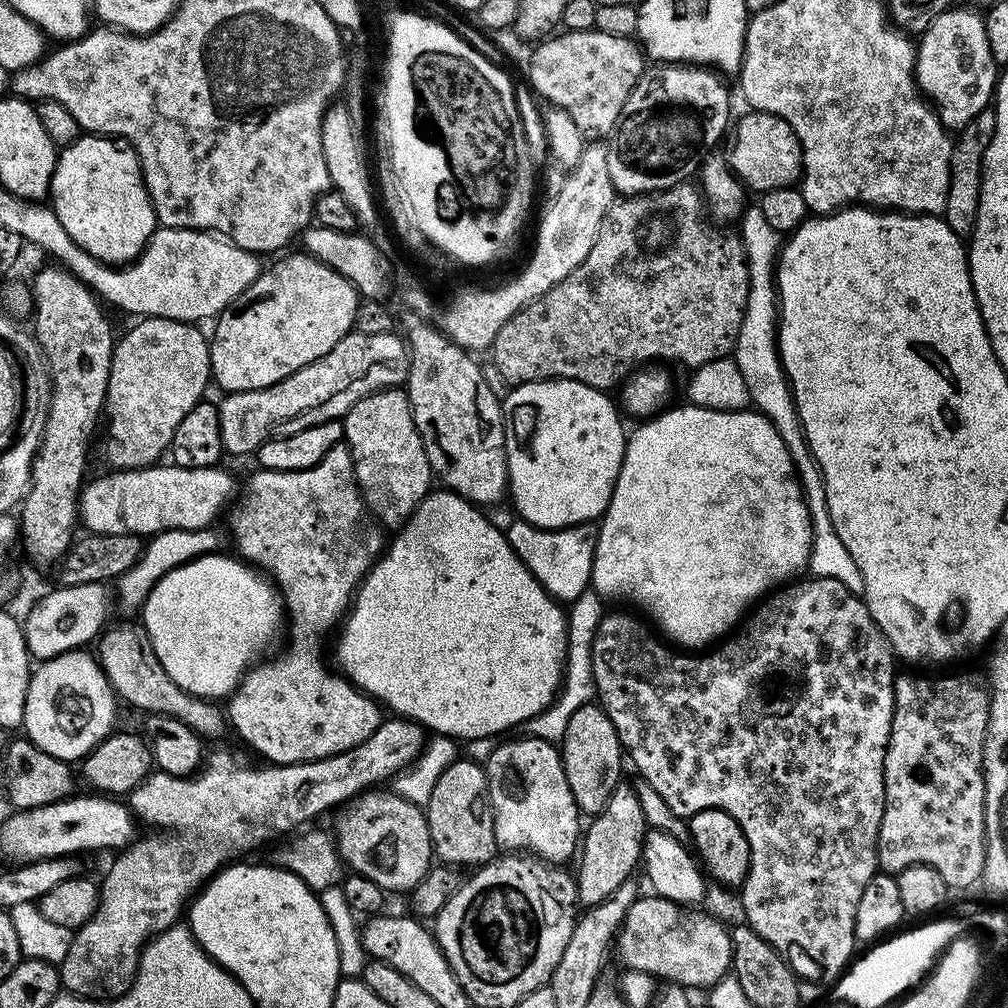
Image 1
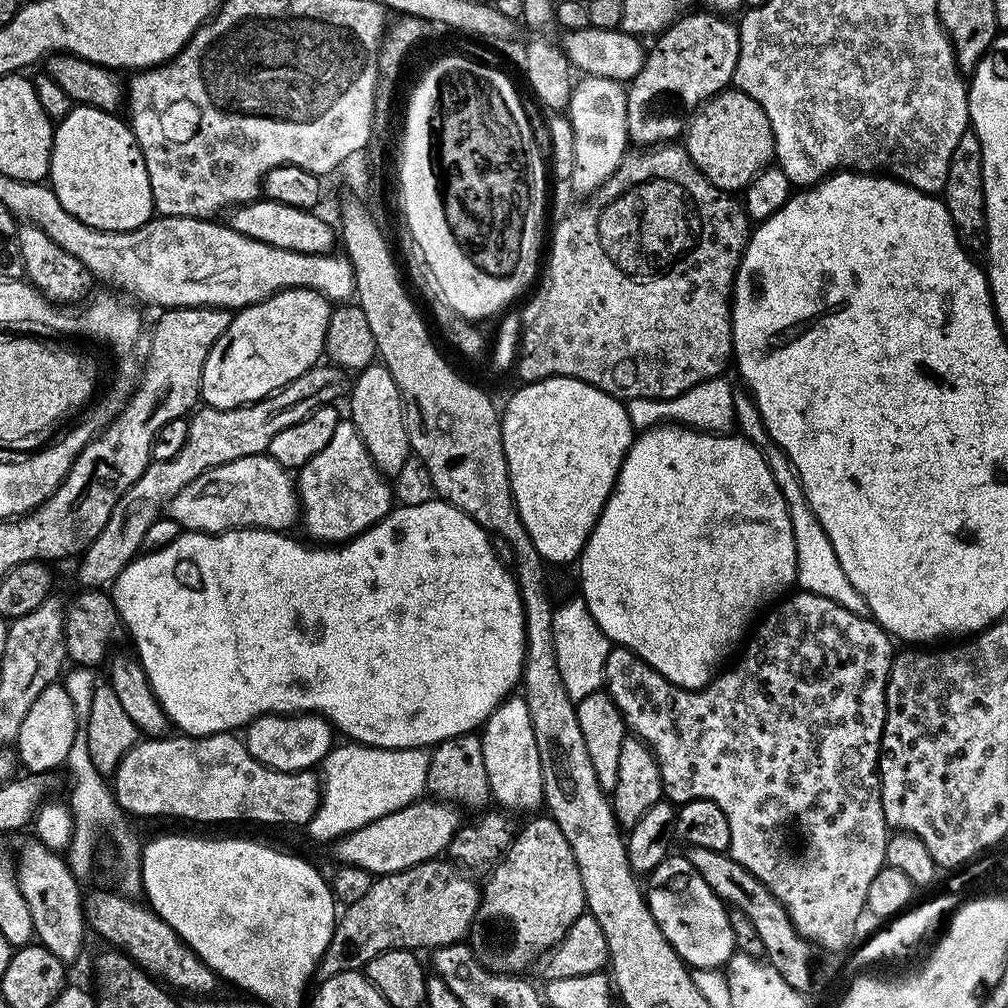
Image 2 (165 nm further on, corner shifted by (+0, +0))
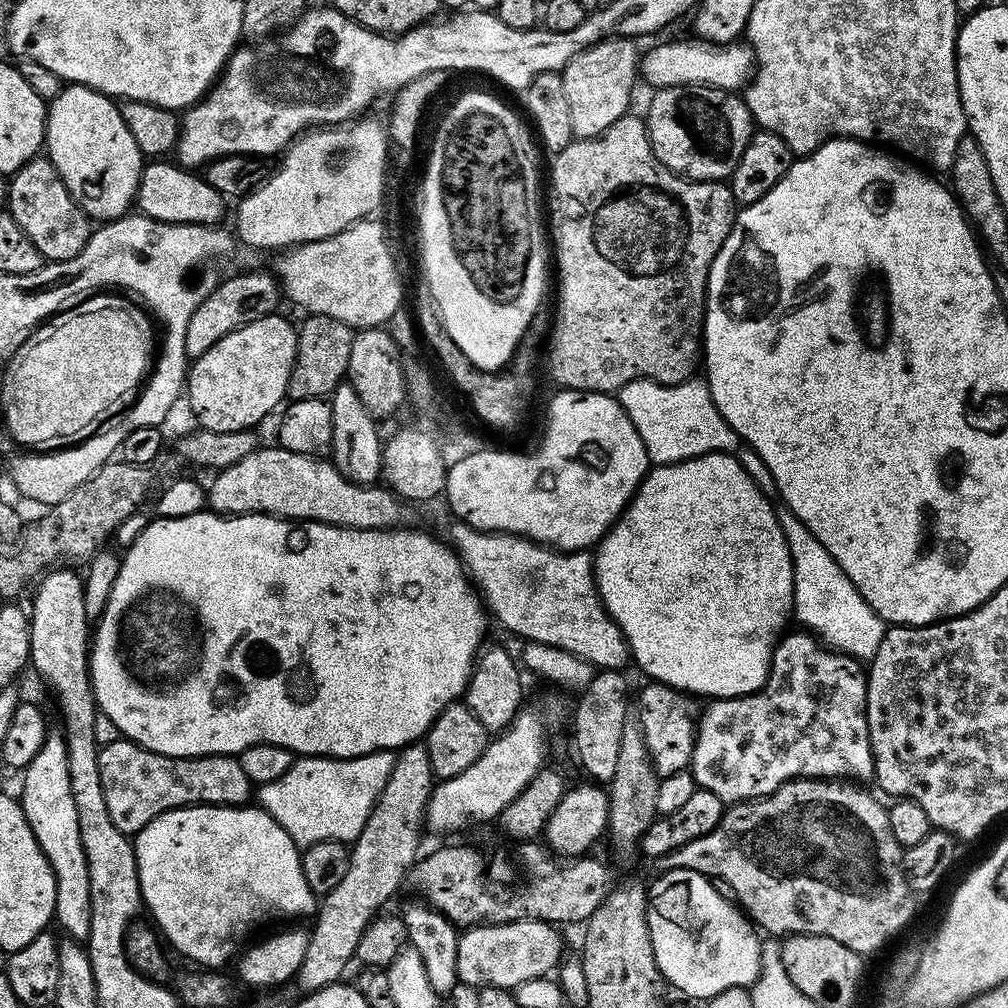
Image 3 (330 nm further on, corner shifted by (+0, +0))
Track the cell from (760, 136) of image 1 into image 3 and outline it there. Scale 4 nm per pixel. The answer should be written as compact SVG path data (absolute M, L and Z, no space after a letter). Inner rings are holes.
M709 84L658 88L651 95L652 101L648 104L646 115L648 141L662 166L690 180L727 181L734 166L738 166L738 158L742 158L742 150L746 150L754 131L752 111L744 105L743 95L728 92L724 88L712 88Z

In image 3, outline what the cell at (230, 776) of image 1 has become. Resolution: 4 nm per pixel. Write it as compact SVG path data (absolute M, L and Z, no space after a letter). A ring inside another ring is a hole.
M123 738L101 747L98 754L98 775L102 778L102 795L106 798L111 821L114 826L118 826L118 830L129 834L142 831L154 818L175 808L195 808L198 804L244 806L254 796L254 786L250 778L246 778L236 756L163 756L133 740Z

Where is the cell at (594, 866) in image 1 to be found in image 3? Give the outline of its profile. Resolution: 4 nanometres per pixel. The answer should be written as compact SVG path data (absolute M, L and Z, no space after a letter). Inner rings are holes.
M648 682L648 685L640 692L638 719L642 730L642 738L646 742L646 750L650 754L654 770L661 777L685 771L692 763L692 751L696 741L696 720L694 719L694 712L692 716L692 700L693 697L689 693L659 682Z

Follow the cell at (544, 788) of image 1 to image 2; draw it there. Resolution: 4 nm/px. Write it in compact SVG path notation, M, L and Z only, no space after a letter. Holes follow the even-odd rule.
M513 694L501 702L482 725L482 758L486 758L486 778L490 782L491 799L509 813L532 814L543 805L542 762L538 762L538 742L534 742L534 722L526 710L523 695Z

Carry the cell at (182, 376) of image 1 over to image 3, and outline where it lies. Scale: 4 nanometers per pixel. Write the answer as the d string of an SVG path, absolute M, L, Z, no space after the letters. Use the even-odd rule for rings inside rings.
M240 272L237 276L221 279L216 289L190 314L190 322L186 326L186 354L195 358L206 354L210 346L214 346L226 334L244 324L254 322L263 316L273 315L282 301L282 289L273 273Z

